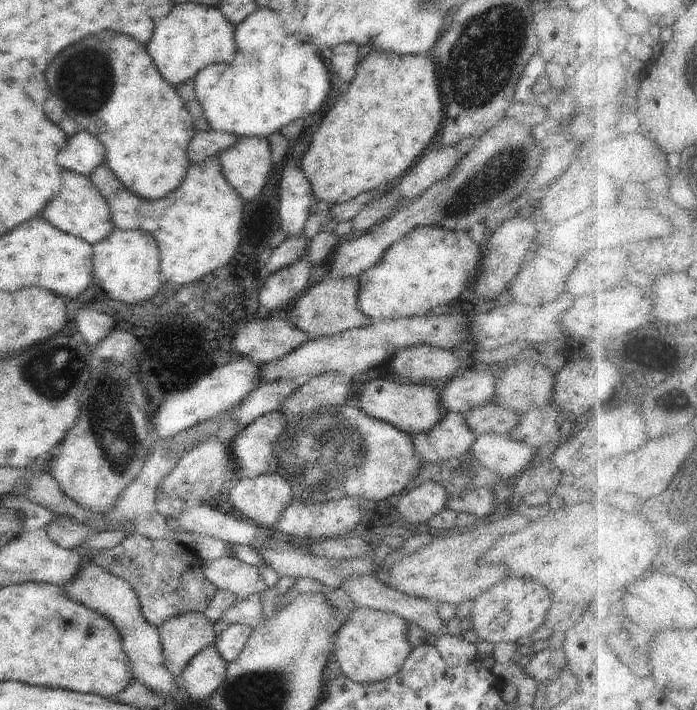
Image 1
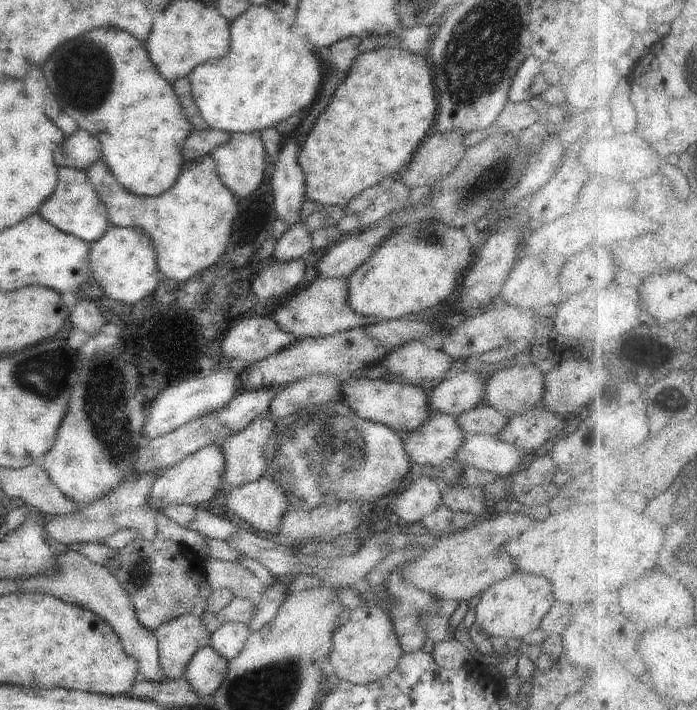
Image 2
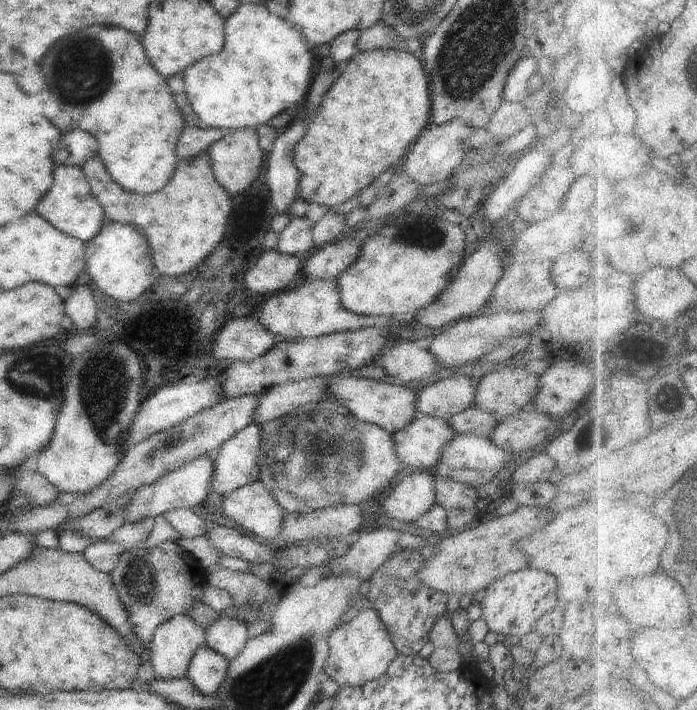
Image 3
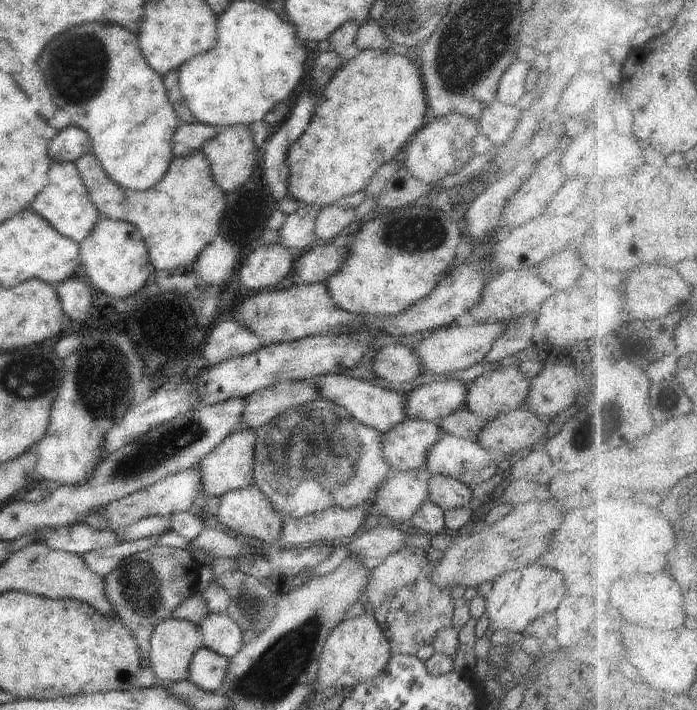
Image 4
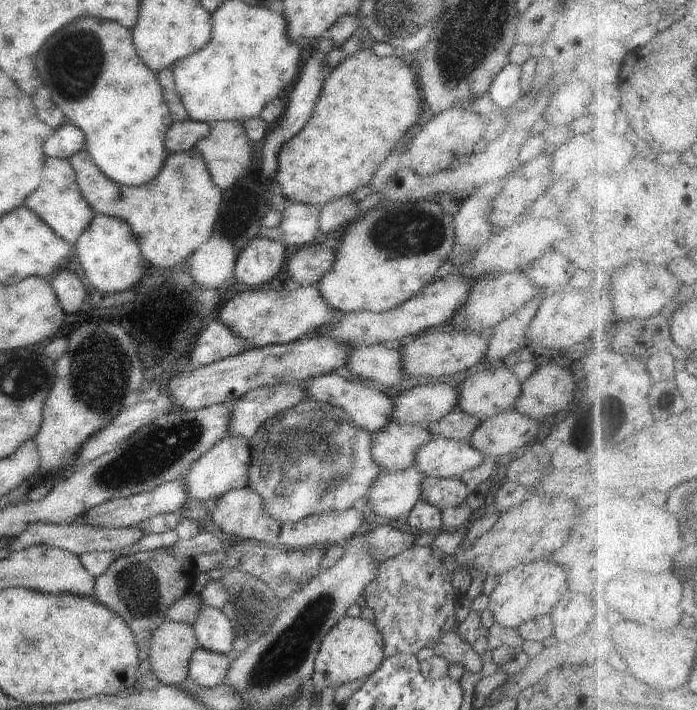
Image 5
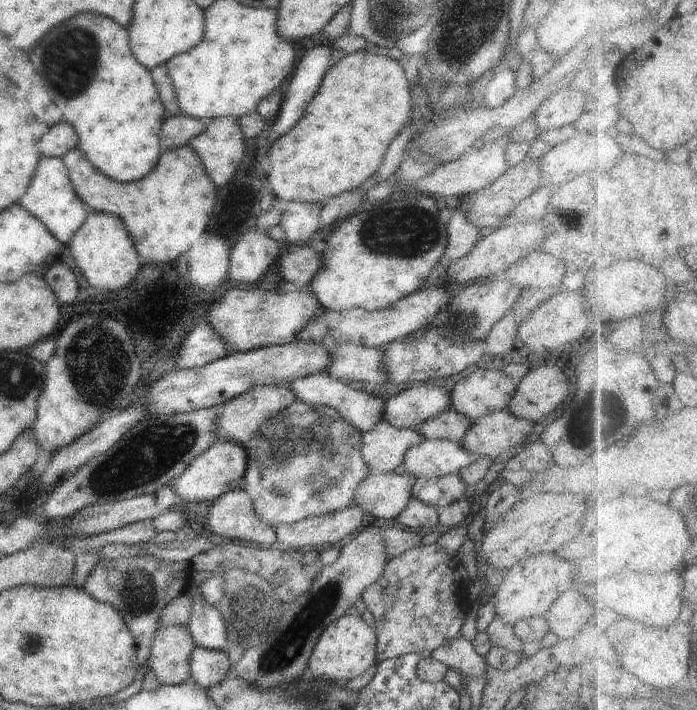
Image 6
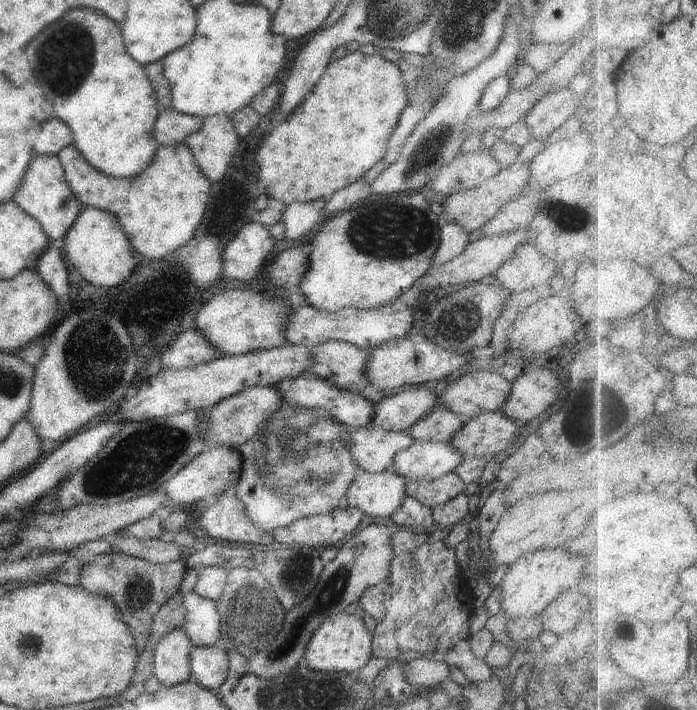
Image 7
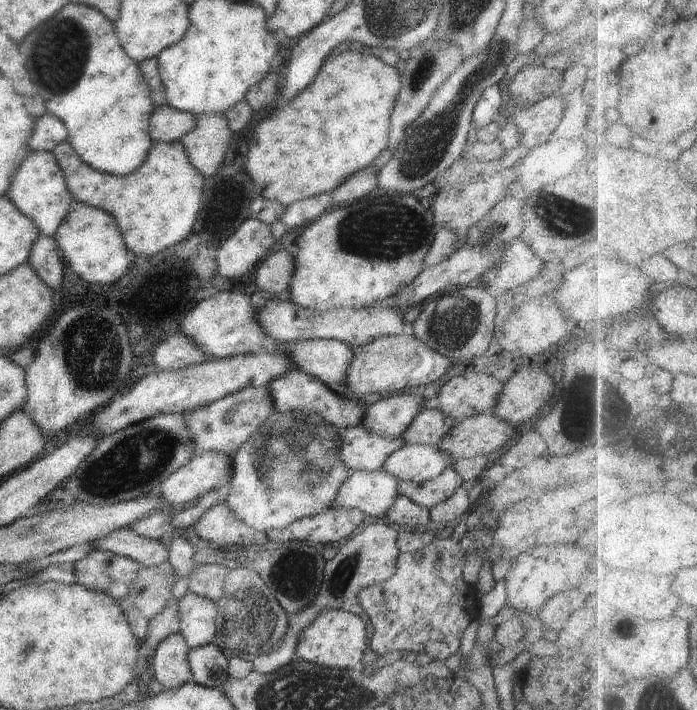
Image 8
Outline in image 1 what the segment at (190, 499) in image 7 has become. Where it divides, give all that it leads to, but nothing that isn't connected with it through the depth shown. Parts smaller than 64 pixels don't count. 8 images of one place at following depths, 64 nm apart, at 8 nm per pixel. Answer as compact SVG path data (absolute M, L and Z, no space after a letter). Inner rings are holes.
M274 411L256 418L242 432L235 435L234 445L230 441L230 450L234 453L236 479L256 478L256 476L277 472L278 460L274 456L274 446L280 434L286 430L286 417L282 412Z

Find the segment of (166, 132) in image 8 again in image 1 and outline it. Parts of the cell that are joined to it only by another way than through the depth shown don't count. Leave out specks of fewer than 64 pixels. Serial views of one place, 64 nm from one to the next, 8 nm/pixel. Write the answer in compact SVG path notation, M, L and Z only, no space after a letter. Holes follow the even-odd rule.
M214 129L197 131L192 136L192 144L188 146L188 160L191 164L200 164L206 158L218 157L220 152L232 148L236 142L238 142L238 137L230 133Z

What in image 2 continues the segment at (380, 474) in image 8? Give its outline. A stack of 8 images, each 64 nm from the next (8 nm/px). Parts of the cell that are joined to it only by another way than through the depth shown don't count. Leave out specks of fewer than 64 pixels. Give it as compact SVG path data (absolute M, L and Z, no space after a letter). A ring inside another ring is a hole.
M419 476L409 486L396 494L390 502L393 513L402 524L420 522L442 505L442 486L430 476Z

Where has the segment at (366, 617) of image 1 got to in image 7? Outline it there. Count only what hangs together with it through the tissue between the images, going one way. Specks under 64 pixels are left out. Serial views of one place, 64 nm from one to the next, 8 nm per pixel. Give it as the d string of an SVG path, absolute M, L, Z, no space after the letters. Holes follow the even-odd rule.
M339 613L330 616L314 632L303 663L312 671L329 674L357 674L373 658L373 634L366 628L363 619L356 614Z

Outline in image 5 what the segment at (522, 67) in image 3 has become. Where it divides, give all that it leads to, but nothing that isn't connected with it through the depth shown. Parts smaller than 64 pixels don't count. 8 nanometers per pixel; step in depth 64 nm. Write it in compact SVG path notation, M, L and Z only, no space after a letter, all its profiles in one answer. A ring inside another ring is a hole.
M508 63L499 74L496 74L492 84L490 84L487 97L500 108L508 108L524 93L520 86L521 79L522 65Z

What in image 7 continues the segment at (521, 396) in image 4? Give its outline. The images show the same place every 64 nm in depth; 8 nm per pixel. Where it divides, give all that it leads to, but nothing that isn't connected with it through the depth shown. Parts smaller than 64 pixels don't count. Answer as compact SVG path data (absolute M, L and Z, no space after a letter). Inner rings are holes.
M497 368L490 372L476 370L442 390L440 402L452 413L474 419L488 412L501 411L512 386Z

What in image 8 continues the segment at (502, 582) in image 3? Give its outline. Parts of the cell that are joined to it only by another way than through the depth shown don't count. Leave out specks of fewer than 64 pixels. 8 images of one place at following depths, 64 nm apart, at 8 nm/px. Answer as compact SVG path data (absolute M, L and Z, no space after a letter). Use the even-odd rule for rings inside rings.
M542 545L534 546L523 554L520 554L513 561L511 570L503 579L507 591L507 606L516 609L518 613L528 611L535 614L536 610L540 610L544 606L546 600L552 598L552 594L560 594L566 590L572 590L574 586L578 586L580 578L582 578L582 570L586 568L588 562L588 552L584 552L582 548L576 545L556 545L558 548L542 548Z

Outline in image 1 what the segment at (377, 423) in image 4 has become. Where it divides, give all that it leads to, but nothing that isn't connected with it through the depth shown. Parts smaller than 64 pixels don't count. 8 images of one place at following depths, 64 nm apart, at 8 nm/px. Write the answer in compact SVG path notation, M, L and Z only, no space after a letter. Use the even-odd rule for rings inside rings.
M379 378L361 383L363 388L358 391L358 395L355 394L351 403L356 404L366 416L388 422L409 435L416 436L432 430L446 413L440 406L440 391L427 382L420 385L405 384Z

